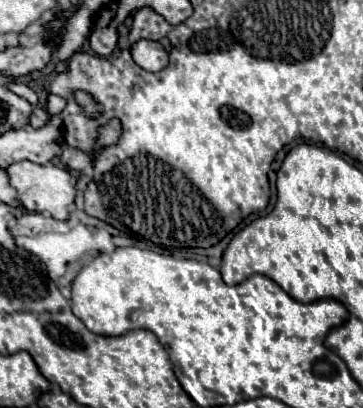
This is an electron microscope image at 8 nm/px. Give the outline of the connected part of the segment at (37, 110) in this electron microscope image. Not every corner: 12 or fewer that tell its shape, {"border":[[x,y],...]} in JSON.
{"border":[[36,106],[30,116],[32,128],[42,128],[50,115],[45,108]]}

